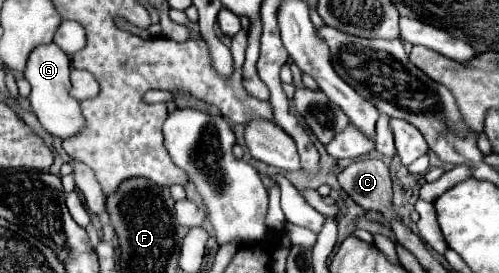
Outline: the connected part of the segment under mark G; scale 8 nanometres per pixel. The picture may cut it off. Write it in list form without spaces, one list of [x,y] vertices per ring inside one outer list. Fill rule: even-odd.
[[[45,44],[45,46],[37,46],[27,60],[27,68],[25,68],[25,78],[31,84],[31,94],[29,94],[29,102],[31,102],[31,110],[37,114],[41,126],[59,138],[69,138],[73,134],[79,134],[85,128],[85,118],[81,114],[81,106],[79,100],[75,100],[69,94],[69,72],[71,72],[71,64],[69,64],[69,56],[57,46],[57,44]]]

